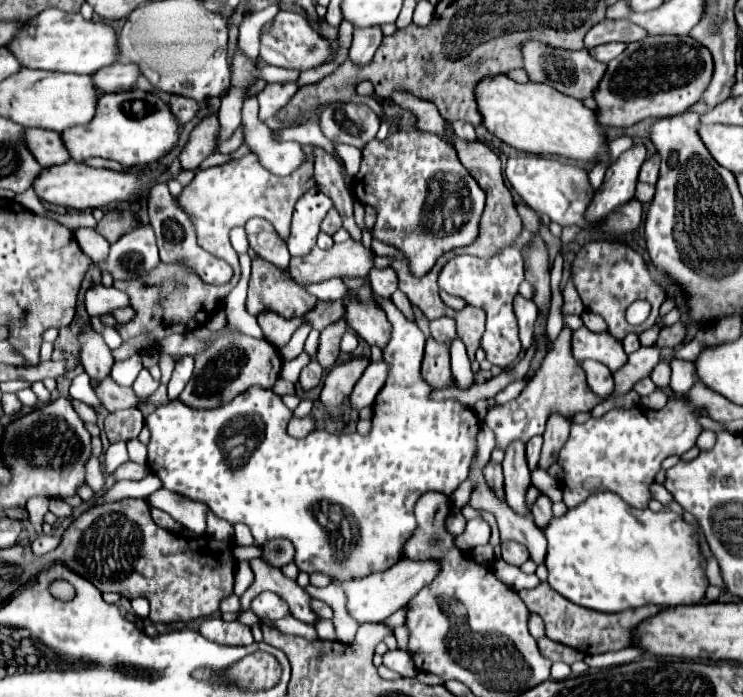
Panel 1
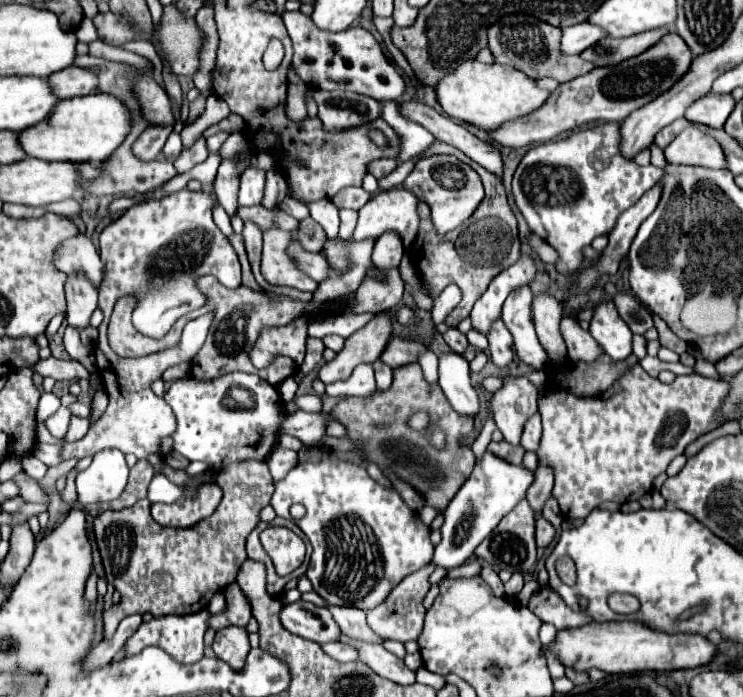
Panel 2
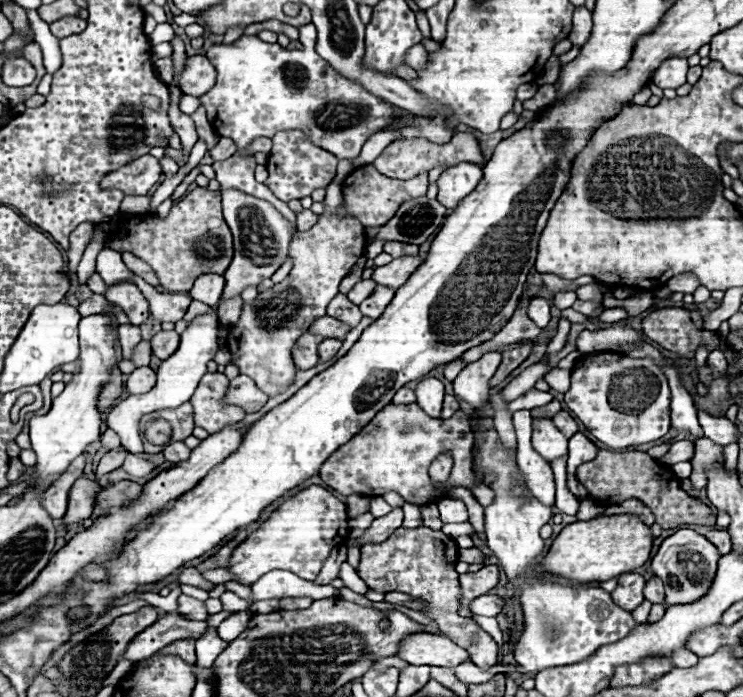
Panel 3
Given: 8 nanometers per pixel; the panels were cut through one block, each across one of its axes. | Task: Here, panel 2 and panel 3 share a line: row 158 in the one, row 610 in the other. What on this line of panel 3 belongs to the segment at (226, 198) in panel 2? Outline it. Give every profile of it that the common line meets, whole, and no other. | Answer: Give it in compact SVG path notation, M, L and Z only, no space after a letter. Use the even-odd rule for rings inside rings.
M224 592L220 596L220 602L222 602L222 608L228 610L228 612L240 612L240 610L248 610L248 602L240 596L236 596L234 592Z

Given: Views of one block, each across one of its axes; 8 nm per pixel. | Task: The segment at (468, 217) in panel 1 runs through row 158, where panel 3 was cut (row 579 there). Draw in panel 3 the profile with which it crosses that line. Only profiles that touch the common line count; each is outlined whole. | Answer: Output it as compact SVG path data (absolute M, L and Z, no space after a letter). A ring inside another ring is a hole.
M420 526L416 530L398 528L386 542L360 546L360 552L362 556L358 574L370 590L382 594L390 590L402 590L404 594L418 598L418 602L426 604L426 608L420 612L426 614L446 638L462 646L478 668L488 670L496 664L498 646L492 636L484 632L472 618L458 614L462 588L458 586L458 572L454 570L458 562L458 546L452 538L444 536L442 532L434 534L434 530L426 530L426 526Z

